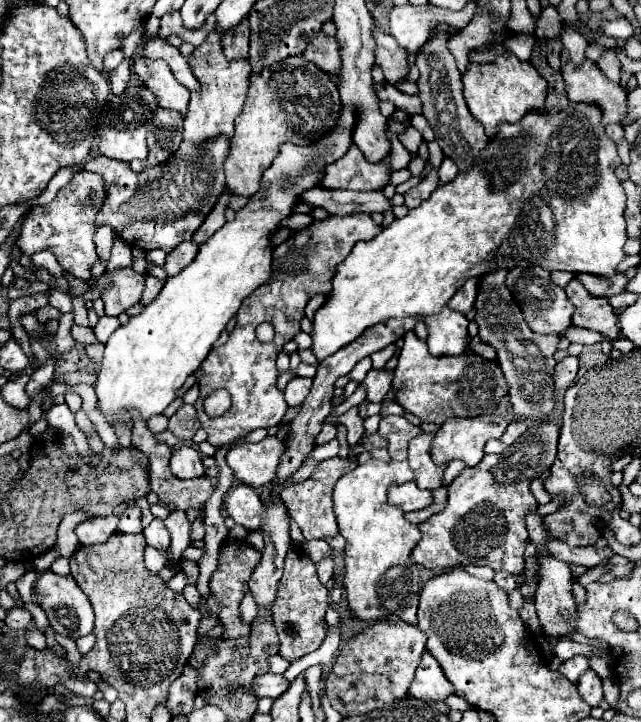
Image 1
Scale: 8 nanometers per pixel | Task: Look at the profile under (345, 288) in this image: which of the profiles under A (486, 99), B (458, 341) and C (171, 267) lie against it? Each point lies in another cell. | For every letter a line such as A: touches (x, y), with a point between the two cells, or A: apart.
A: touches (515, 122)
B: touches (435, 313)
C: apart

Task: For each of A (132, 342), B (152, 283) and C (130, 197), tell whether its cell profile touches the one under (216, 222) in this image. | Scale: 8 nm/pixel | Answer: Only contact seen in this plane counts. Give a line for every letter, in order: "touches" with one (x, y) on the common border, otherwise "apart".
A: touches (212, 235)
B: apart
C: touches (207, 214)

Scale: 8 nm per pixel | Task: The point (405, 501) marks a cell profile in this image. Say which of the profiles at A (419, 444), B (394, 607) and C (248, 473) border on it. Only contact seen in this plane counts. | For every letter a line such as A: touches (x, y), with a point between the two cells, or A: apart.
A: touches (421, 487)
B: touches (394, 504)
C: apart

